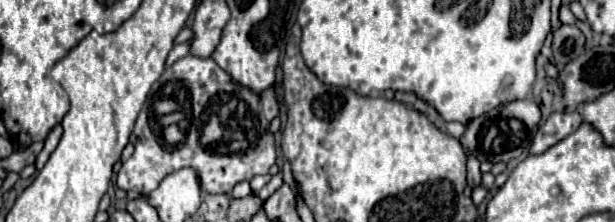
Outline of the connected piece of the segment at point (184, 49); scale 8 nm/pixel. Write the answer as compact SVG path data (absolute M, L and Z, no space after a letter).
M190 40L188 42L184 42L184 44L178 44L178 46L174 46L174 50L168 54L168 62L166 62L166 66L172 66L178 58L182 58L182 56L188 56L190 54Z

